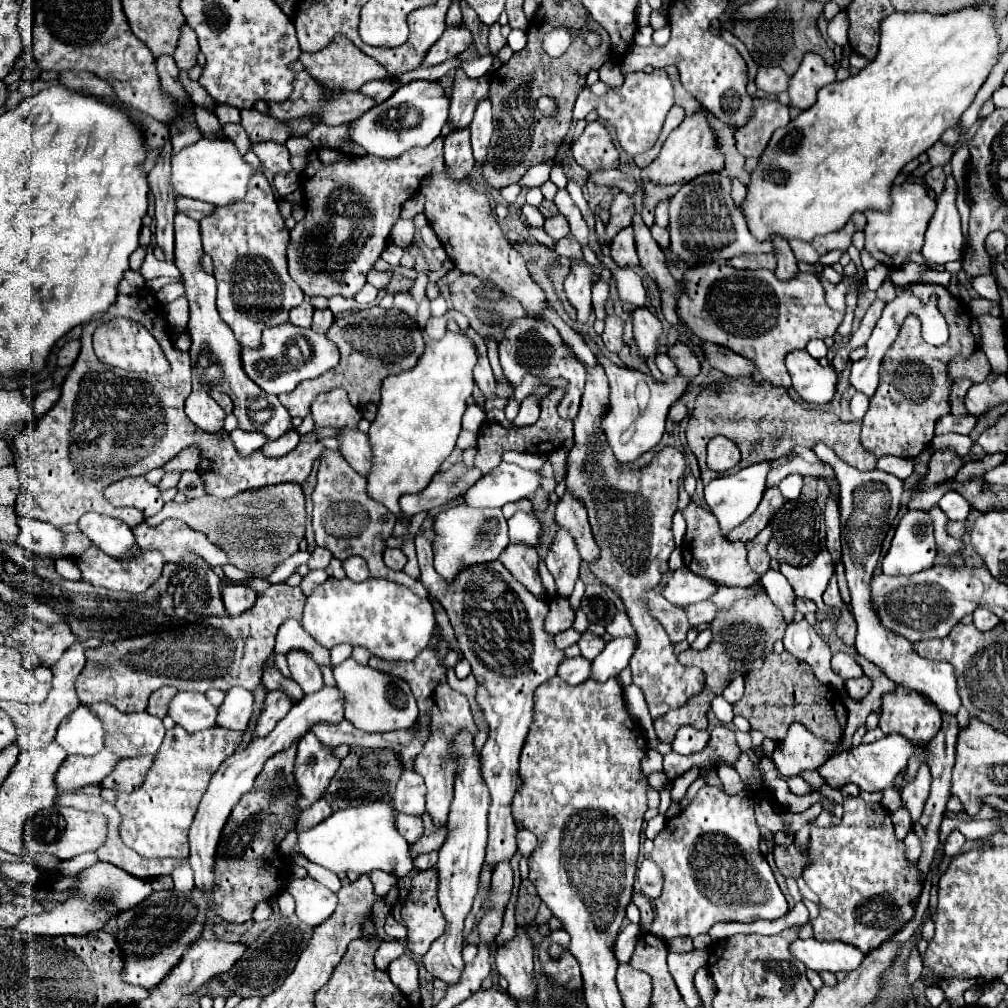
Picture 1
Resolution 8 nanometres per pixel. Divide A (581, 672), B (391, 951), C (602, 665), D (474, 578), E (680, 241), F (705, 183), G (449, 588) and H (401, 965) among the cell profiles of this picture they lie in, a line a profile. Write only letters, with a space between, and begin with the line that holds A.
A
B
C
D G
E F
H

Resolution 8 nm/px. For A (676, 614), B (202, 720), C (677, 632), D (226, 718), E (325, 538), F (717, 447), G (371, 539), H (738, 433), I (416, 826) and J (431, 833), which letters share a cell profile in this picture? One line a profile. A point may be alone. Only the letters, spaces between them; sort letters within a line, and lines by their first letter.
A C
B
D
E G
F
H
I
J

